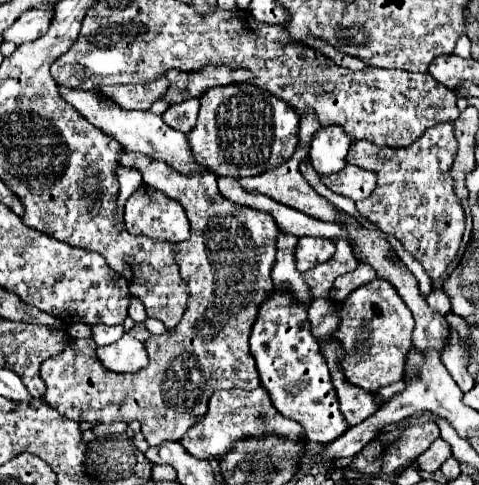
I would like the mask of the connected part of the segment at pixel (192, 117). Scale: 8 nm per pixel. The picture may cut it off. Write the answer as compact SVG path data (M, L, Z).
M188 99L184 103L176 103L170 105L168 111L164 111L162 119L176 131L188 133L194 129L196 125L196 117L198 117L198 99Z

